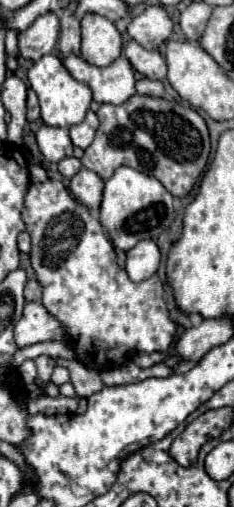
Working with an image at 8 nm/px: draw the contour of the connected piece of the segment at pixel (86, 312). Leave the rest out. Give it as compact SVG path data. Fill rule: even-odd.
M47 180L31 184L21 210L25 230L31 236L31 266L35 278L43 288L43 306L47 312L61 322L67 342L75 352L77 360L85 366L97 366L99 370L111 370L123 366L131 354L167 352L177 334L177 324L169 318L167 304L163 300L163 282L159 276L151 276L143 282L131 282L127 272L119 266L117 252L103 232L99 220L95 220L87 206L69 194L59 180Z

